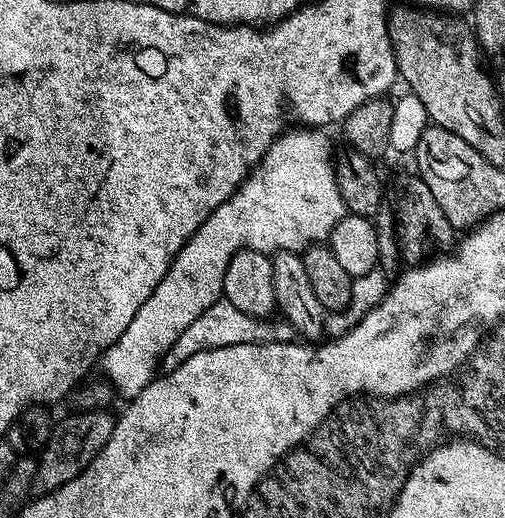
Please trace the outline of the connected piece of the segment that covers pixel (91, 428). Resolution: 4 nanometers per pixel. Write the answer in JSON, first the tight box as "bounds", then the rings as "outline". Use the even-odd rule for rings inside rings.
{"bounds":[34,410,116,495],"outline":[[[81,410],[75,414],[77,416],[67,416],[54,425],[48,444],[37,456],[39,465],[35,475],[34,491],[38,495],[56,492],[65,482],[77,478],[77,474],[81,474],[81,470],[85,470],[89,462],[97,458],[97,454],[113,434],[116,417],[110,416],[109,413],[107,410]]]}

